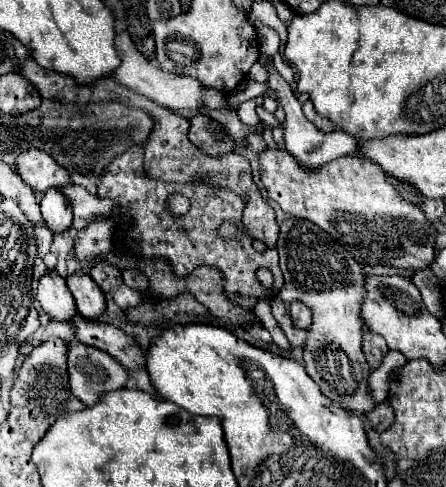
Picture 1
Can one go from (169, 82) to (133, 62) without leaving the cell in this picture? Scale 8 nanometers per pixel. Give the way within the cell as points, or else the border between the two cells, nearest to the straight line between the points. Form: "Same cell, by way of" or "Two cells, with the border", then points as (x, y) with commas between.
Same cell, by way of (151, 75)

